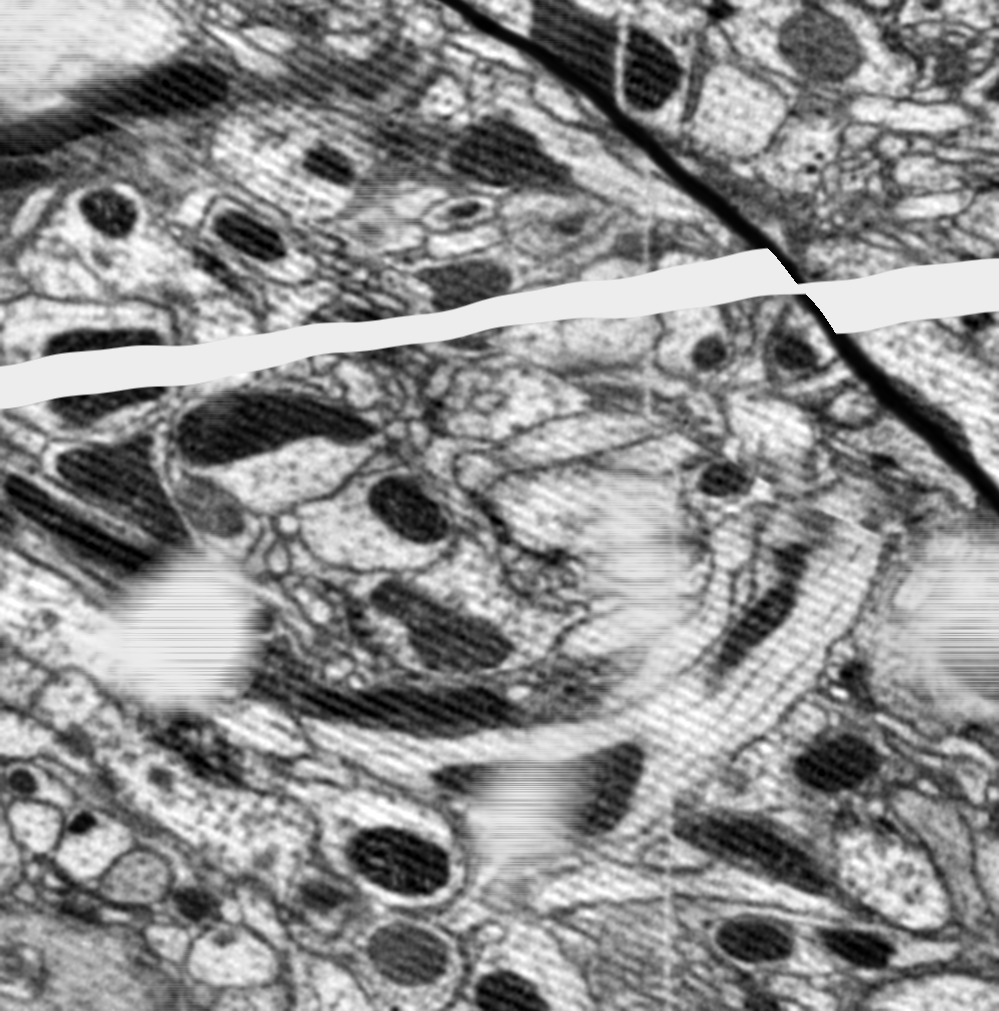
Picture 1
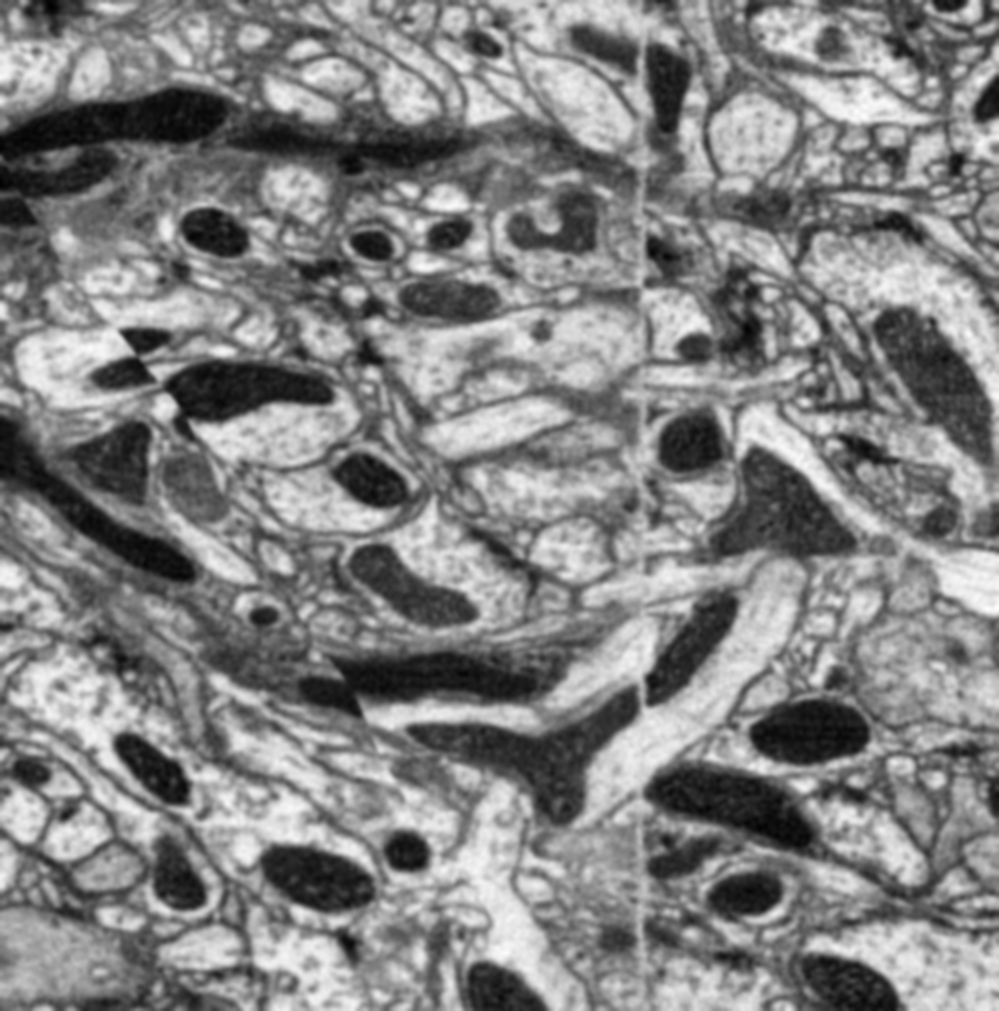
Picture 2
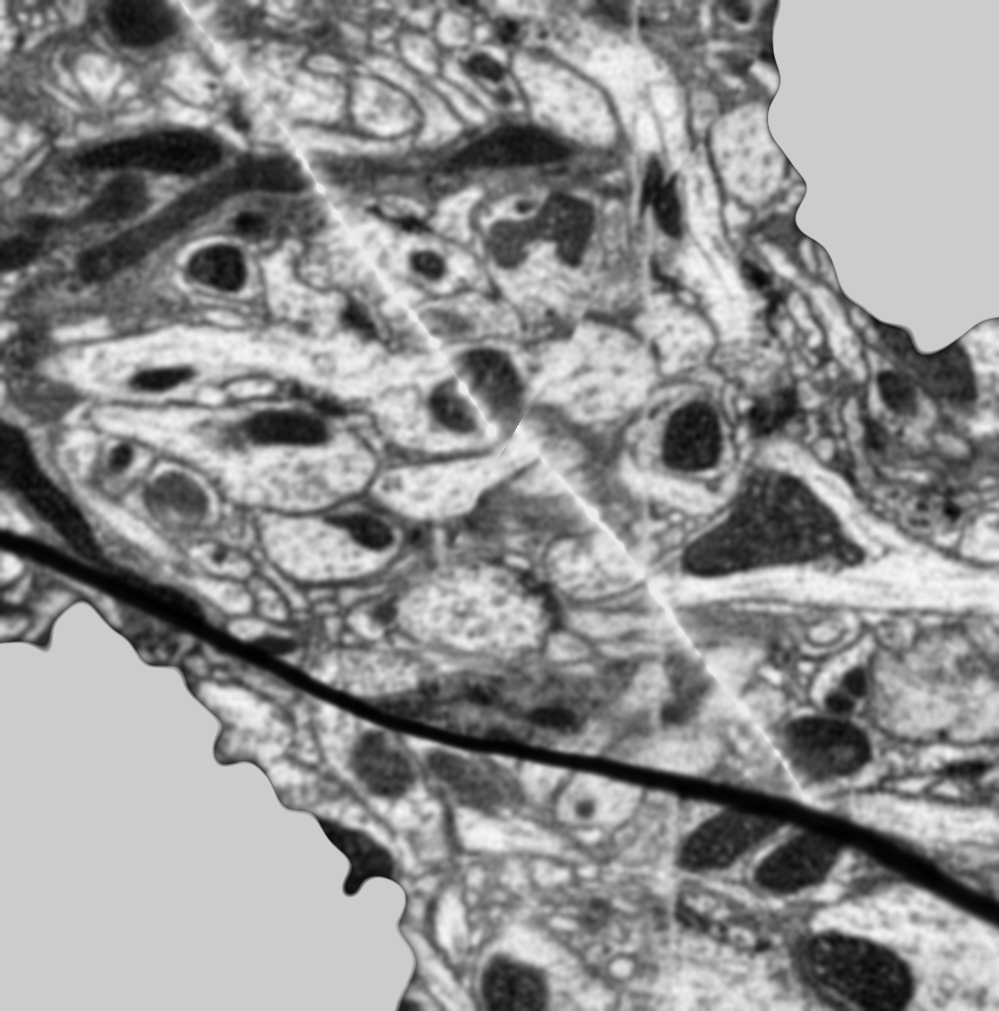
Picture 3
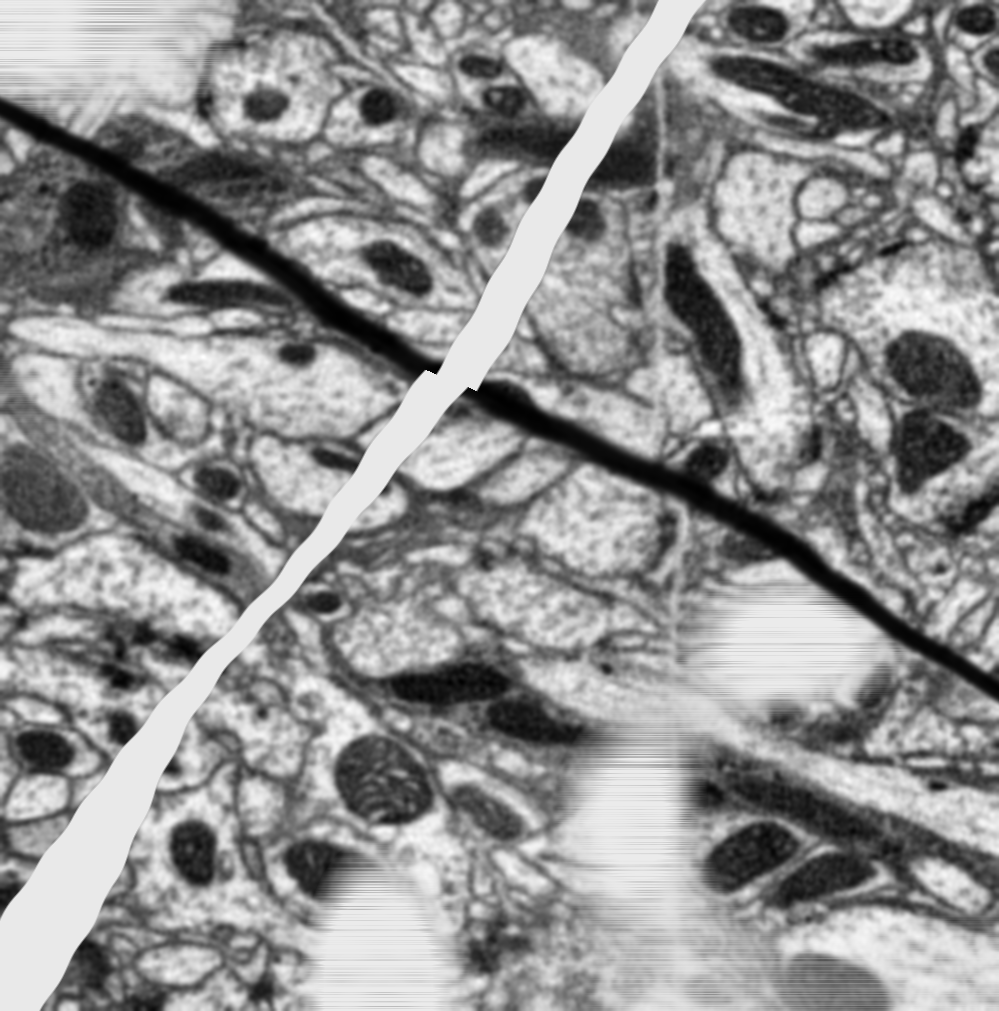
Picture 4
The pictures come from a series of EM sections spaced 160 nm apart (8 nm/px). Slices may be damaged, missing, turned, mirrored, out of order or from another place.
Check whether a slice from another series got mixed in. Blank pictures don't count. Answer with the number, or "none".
none

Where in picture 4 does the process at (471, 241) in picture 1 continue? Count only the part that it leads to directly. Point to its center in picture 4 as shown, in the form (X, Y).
(358, 300)

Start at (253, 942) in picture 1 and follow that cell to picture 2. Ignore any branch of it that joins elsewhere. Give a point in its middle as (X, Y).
(215, 947)

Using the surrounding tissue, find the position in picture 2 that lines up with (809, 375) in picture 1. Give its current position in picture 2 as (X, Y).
(795, 363)

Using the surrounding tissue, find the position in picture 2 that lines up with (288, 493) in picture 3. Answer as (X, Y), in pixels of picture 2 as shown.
(284, 445)

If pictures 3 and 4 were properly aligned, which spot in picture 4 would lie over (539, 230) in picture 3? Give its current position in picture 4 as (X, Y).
(562, 252)

